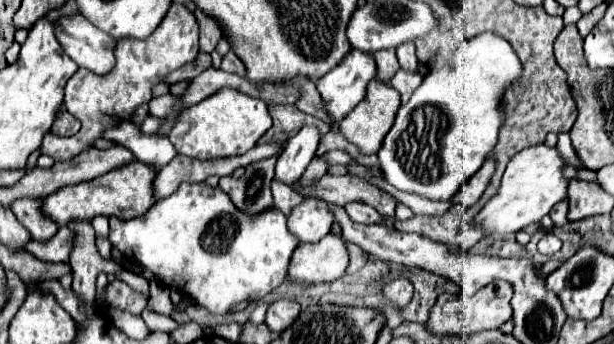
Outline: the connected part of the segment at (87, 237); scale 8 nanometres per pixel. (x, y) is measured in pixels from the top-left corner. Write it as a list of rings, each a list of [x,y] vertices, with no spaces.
[[[87,221],[69,223],[69,227],[77,239],[69,257],[69,265],[73,267],[73,291],[85,305],[95,307],[97,305],[97,297],[95,297],[97,275],[101,272],[112,272],[117,275],[125,271],[125,267],[119,265],[117,261],[107,261],[97,253],[95,231],[91,223]]]

